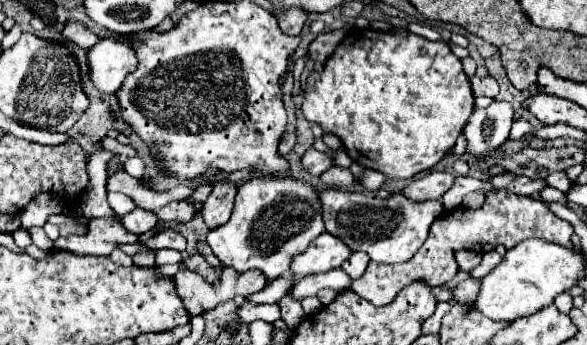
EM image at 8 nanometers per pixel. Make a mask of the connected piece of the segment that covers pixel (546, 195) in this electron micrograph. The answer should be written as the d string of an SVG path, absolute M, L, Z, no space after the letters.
M546 186L544 190L540 190L538 196L540 196L544 202L560 202L560 204L566 204L566 198L562 198L562 194L564 194L564 192Z

